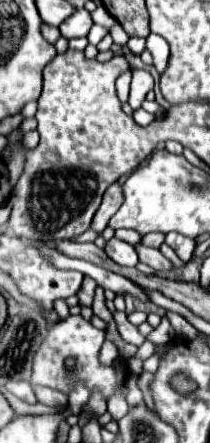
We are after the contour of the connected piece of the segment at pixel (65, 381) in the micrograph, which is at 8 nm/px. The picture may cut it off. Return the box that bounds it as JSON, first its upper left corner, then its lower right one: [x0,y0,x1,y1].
[31,315,127,401]

